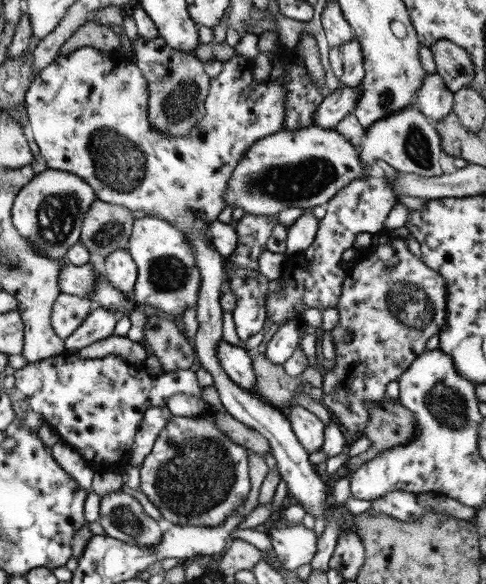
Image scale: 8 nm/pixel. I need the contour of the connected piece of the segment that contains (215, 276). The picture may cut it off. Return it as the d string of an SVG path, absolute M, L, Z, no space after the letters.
M90 46L78 48L68 56L58 55L30 84L25 94L26 112L32 130L32 138L38 144L47 168L64 170L80 176L92 187L96 199L113 205L120 205L131 211L144 210L147 216L158 217L172 223L184 233L186 241L192 243L197 266L201 269L201 292L196 304L198 333L192 339L201 366L213 376L213 385L218 389L222 405L230 414L260 432L268 439L276 459L280 477L287 484L287 490L304 506L305 512L318 520L327 520L328 504L326 497L329 485L318 479L315 466L308 459L307 450L300 444L292 430L290 421L275 406L266 404L257 394L239 388L226 374L218 359L218 344L223 340L223 308L220 306L221 288L225 281L224 259L212 249L212 236L208 221L216 221L226 206L224 191L232 177L234 167L242 159L243 153L258 139L278 132L286 120L286 87L280 77L258 82L252 75L254 63L244 56L234 56L224 61L224 68L218 76L210 80L209 93L205 100L206 114L190 130L188 136L168 136L156 130L148 122L148 82L140 72L138 64L118 51L102 53Z

